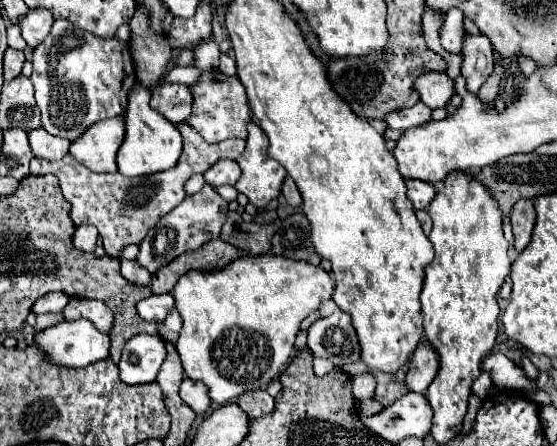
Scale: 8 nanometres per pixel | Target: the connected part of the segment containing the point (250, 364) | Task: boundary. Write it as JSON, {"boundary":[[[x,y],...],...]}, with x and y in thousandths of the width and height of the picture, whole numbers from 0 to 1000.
{"boundary":[[[472,570],[454,578],[425,578],[397,605],[343,605],[321,623],[311,659],[314,686],[329,713],[329,735],[314,780],[325,803],[332,843],[375,865],[379,897],[400,910],[415,897],[425,897],[440,879],[476,874],[483,857],[490,857],[512,830],[526,794],[526,771],[540,722],[562,695],[569,695],[580,673],[594,668],[598,628],[576,596]]]}

